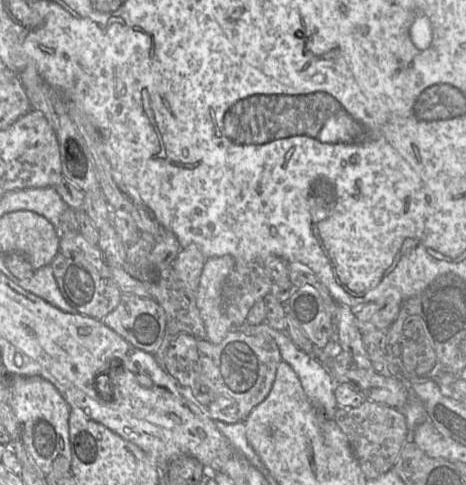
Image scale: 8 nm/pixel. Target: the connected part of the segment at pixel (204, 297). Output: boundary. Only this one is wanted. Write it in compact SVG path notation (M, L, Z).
M229 255L208 258L197 289L197 308L206 329L206 340L213 344L223 341L236 328L222 309L225 280L237 262Z

